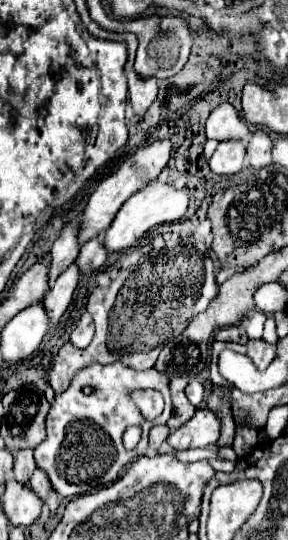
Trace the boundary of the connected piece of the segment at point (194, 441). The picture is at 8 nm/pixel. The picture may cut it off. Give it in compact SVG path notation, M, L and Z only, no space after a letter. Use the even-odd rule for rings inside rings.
M198 409L194 417L180 429L172 431L166 439L174 449L196 449L216 443L220 435L220 421L210 409Z

